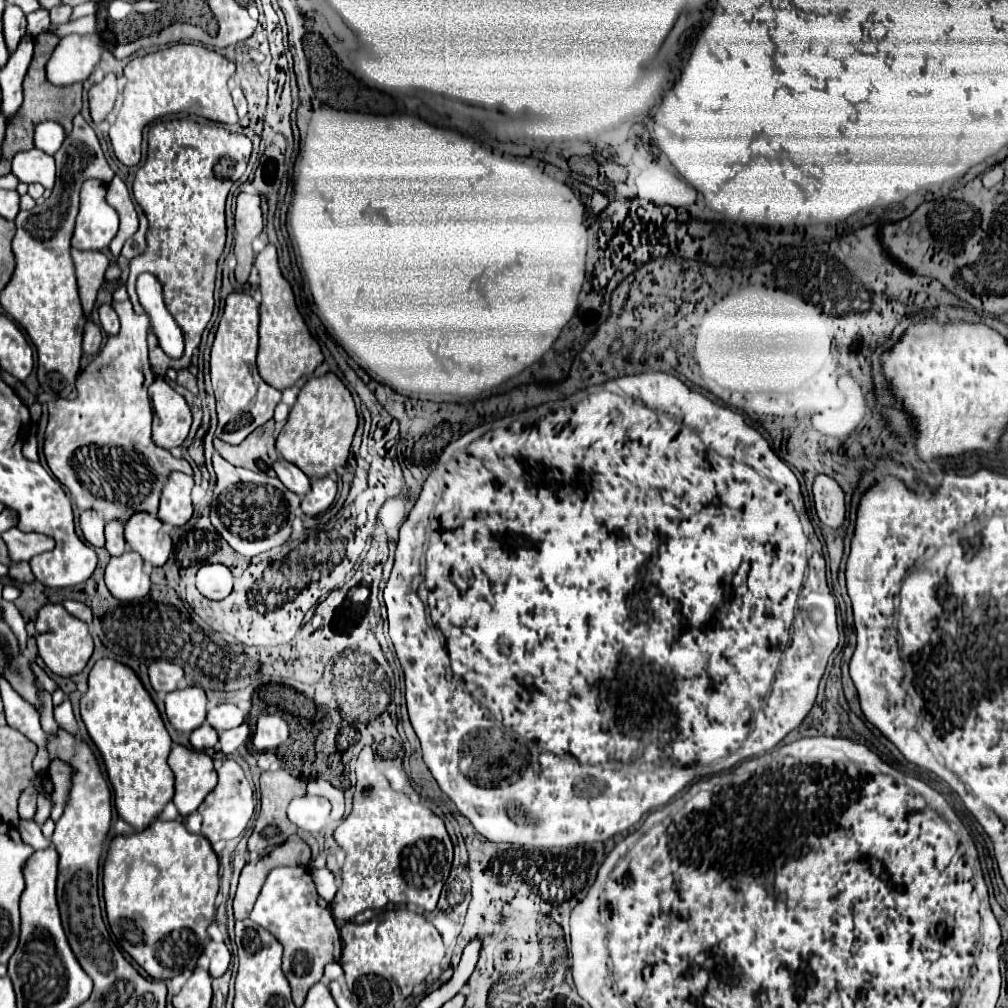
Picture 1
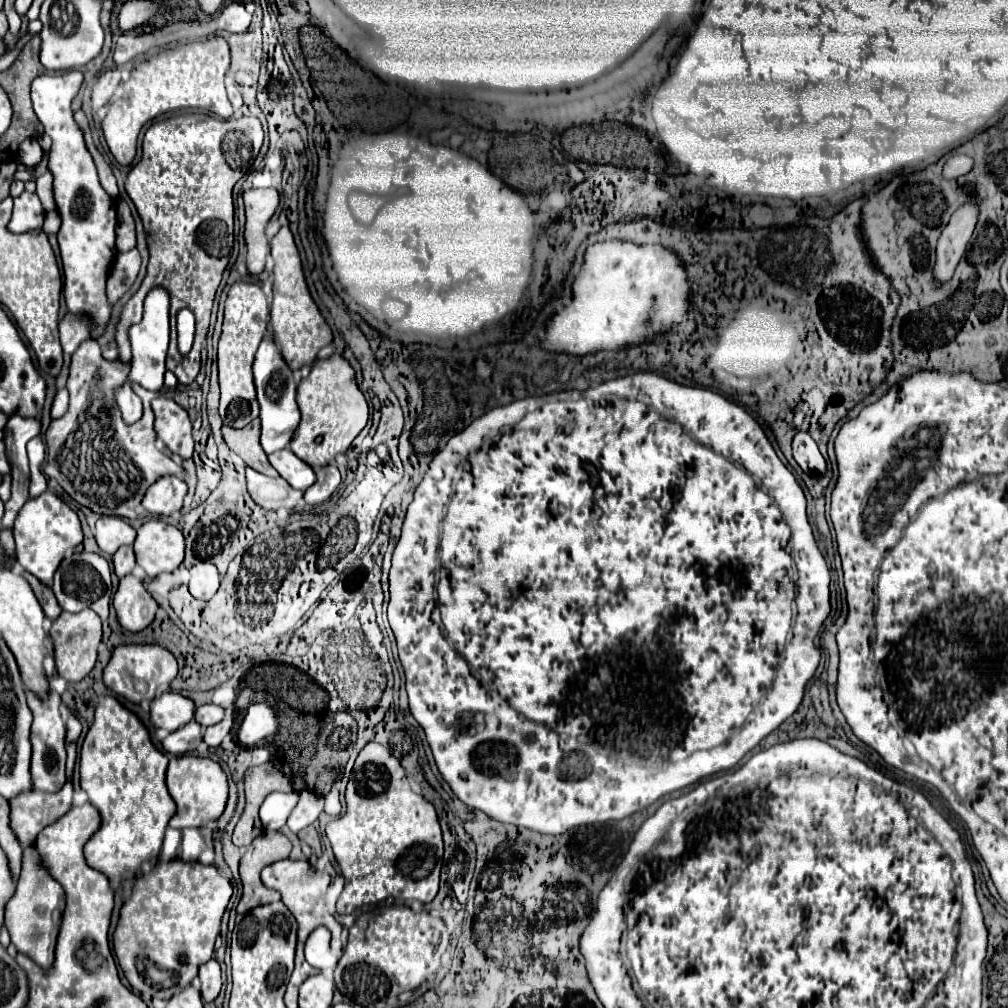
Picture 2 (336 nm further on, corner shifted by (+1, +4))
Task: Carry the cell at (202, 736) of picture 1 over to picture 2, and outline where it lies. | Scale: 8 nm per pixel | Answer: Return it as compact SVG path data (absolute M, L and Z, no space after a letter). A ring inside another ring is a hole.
M192 720L186 726L170 732L162 740L162 744L168 752L180 754L180 756L186 752L194 752L200 746L200 742L202 742L202 726L196 720Z

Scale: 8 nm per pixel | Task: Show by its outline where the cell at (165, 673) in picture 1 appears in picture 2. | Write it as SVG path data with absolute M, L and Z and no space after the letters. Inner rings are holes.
M130 644L118 646L112 652L112 660L104 668L104 684L116 694L124 696L130 702L152 700L156 696L158 686L168 686L178 674L176 658L162 646L154 644Z

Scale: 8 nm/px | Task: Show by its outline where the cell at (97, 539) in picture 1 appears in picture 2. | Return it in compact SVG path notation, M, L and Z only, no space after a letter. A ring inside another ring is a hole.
M102 516L96 522L96 542L104 554L114 554L120 546L134 544L136 530L118 516Z

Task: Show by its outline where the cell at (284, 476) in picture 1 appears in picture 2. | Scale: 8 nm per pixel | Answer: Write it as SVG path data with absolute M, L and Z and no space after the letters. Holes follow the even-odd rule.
M290 448L270 454L268 460L274 466L274 470L296 490L304 492L316 480L316 474L312 472L312 468L306 462L302 462Z

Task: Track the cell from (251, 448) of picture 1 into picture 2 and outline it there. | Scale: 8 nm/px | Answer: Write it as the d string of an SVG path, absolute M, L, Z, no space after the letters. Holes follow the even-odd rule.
M256 418L252 424L248 424L242 430L234 430L230 426L222 426L224 442L232 452L236 452L250 468L254 468L260 474L276 478L278 472L270 466L266 452L260 446L260 420Z

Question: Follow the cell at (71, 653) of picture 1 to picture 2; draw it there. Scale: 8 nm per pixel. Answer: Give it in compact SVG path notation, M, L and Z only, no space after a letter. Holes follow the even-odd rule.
M86 608L82 612L76 612L76 614L62 612L58 616L58 620L52 622L50 638L52 638L52 648L54 648L54 660L56 660L58 674L68 682L80 682L96 664L98 644L102 640L100 616L90 608Z

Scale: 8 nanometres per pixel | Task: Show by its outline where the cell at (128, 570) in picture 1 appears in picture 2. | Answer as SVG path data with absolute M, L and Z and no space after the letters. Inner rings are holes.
M128 574L118 582L118 590L114 594L114 608L118 614L118 622L126 630L138 632L154 620L158 604L144 588L144 582Z

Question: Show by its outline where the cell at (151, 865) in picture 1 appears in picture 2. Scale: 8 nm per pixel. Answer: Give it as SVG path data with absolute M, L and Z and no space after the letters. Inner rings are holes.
M158 860L150 874L140 874L132 886L130 898L126 898L120 908L120 918L114 930L114 950L130 986L140 994L160 998L170 998L188 986L196 978L198 966L212 958L214 940L220 932L220 920L230 896L232 886L218 868L200 862Z

